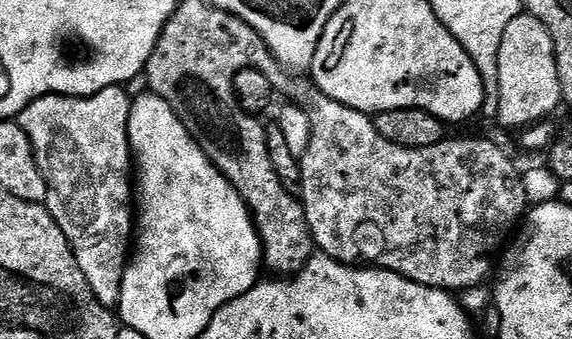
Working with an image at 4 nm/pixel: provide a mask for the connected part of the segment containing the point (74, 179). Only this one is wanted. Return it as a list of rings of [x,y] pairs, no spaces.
[[[113,85],[87,97],[59,97],[50,93],[28,103],[16,118],[16,124],[32,143],[36,163],[44,175],[46,210],[56,219],[60,231],[64,231],[94,297],[108,310],[113,310],[120,299],[124,271],[132,253],[132,154],[128,135],[132,97],[126,91],[121,85]]]

